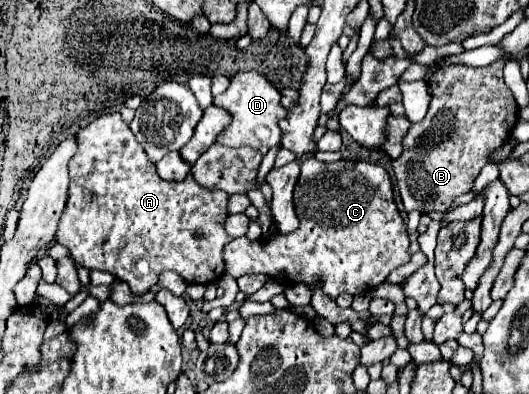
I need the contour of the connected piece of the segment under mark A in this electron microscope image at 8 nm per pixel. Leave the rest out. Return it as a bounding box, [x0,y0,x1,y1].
[56,113,232,293]

